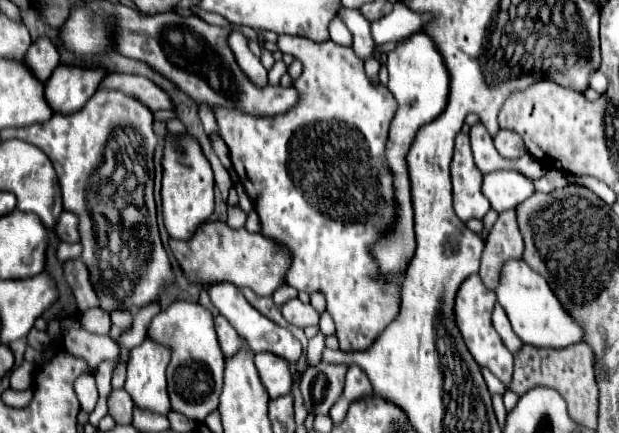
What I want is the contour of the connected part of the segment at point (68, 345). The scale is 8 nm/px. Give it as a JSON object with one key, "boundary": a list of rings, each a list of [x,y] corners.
{"boundary":[[[65,319],[61,323],[61,345],[73,357],[87,361],[91,373],[97,371],[97,365],[107,359],[115,359],[119,353],[117,343],[109,335],[95,335],[83,329],[79,321]]]}

